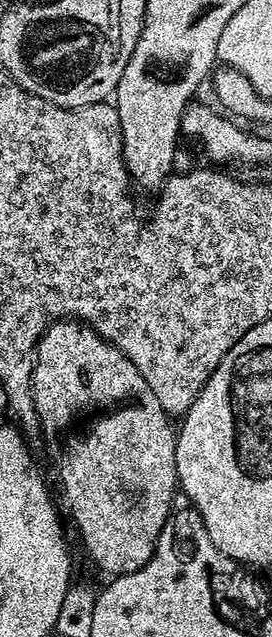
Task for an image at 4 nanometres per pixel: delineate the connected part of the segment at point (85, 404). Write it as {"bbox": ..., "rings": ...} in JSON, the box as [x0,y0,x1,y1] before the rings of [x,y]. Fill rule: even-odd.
{"bbox":[32,319,178,575],"rings":[[[65,319],[55,321],[42,334],[36,344],[36,351],[32,363],[32,398],[36,414],[40,417],[40,428],[43,440],[53,441],[56,444],[56,469],[60,472],[60,485],[64,488],[64,501],[72,512],[72,521],[80,532],[80,541],[88,552],[88,557],[107,575],[119,575],[138,571],[154,555],[154,547],[158,543],[158,535],[166,523],[168,514],[174,508],[178,496],[178,482],[176,480],[176,434],[177,430],[171,425],[170,414],[158,403],[158,395],[150,391],[146,379],[130,363],[130,359],[121,349],[114,347],[104,337],[89,329],[87,325],[75,320]]]}

